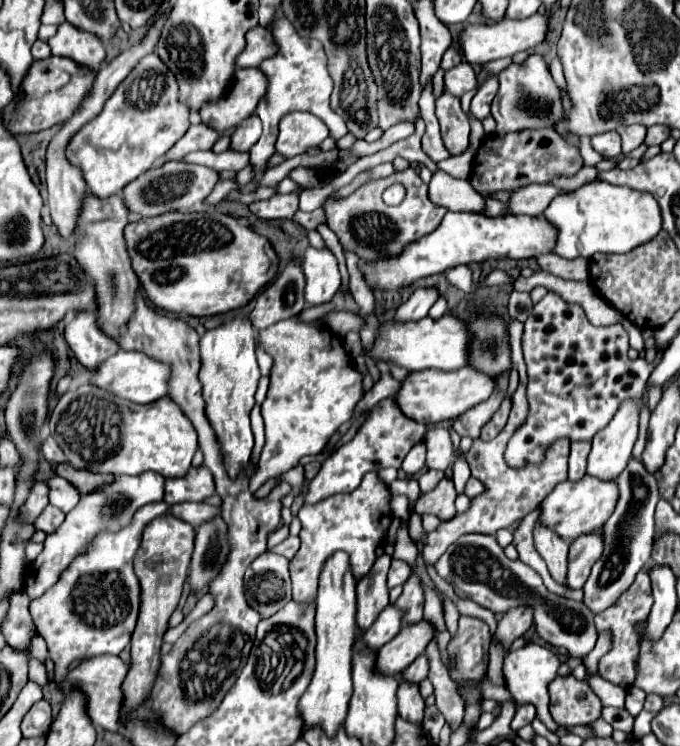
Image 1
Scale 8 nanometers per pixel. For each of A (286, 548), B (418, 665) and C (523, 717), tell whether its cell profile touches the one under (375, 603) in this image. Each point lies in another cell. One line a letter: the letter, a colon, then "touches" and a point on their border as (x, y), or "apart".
A: apart
B: apart
C: apart

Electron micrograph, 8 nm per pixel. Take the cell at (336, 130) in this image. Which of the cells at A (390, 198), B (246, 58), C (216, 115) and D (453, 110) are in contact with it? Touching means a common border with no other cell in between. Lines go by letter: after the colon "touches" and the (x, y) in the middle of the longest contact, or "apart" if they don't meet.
A: apart
B: touches (277, 45)
C: touches (265, 90)
D: apart

